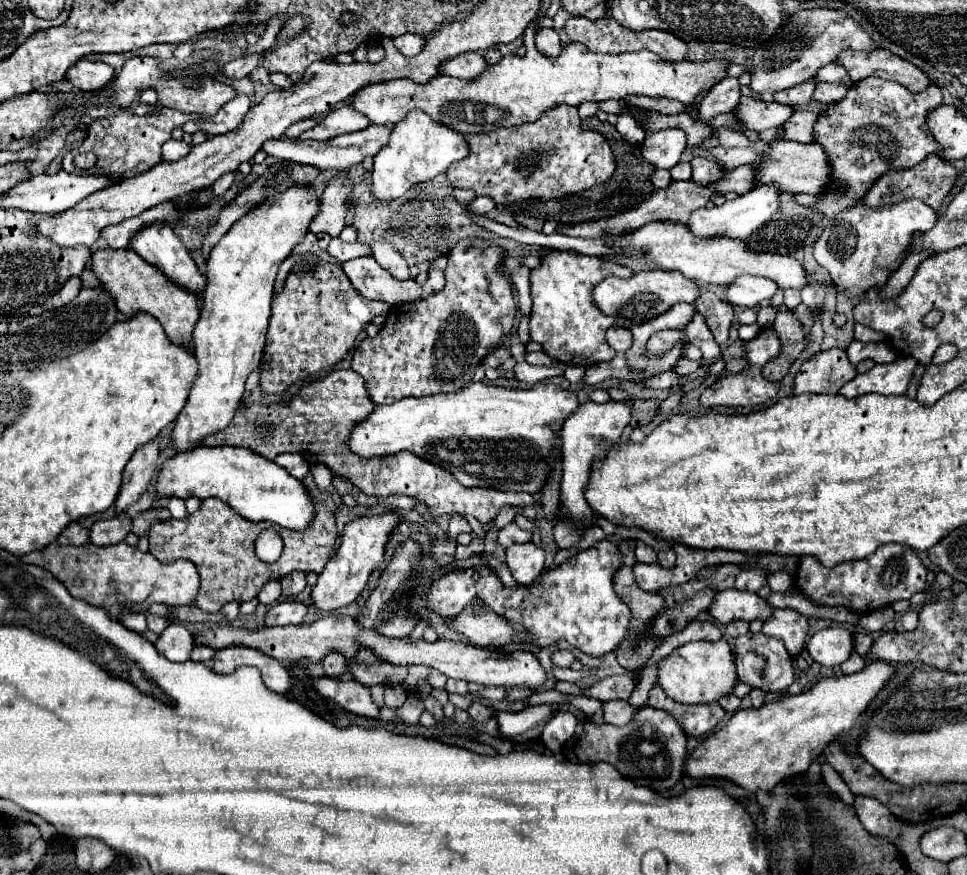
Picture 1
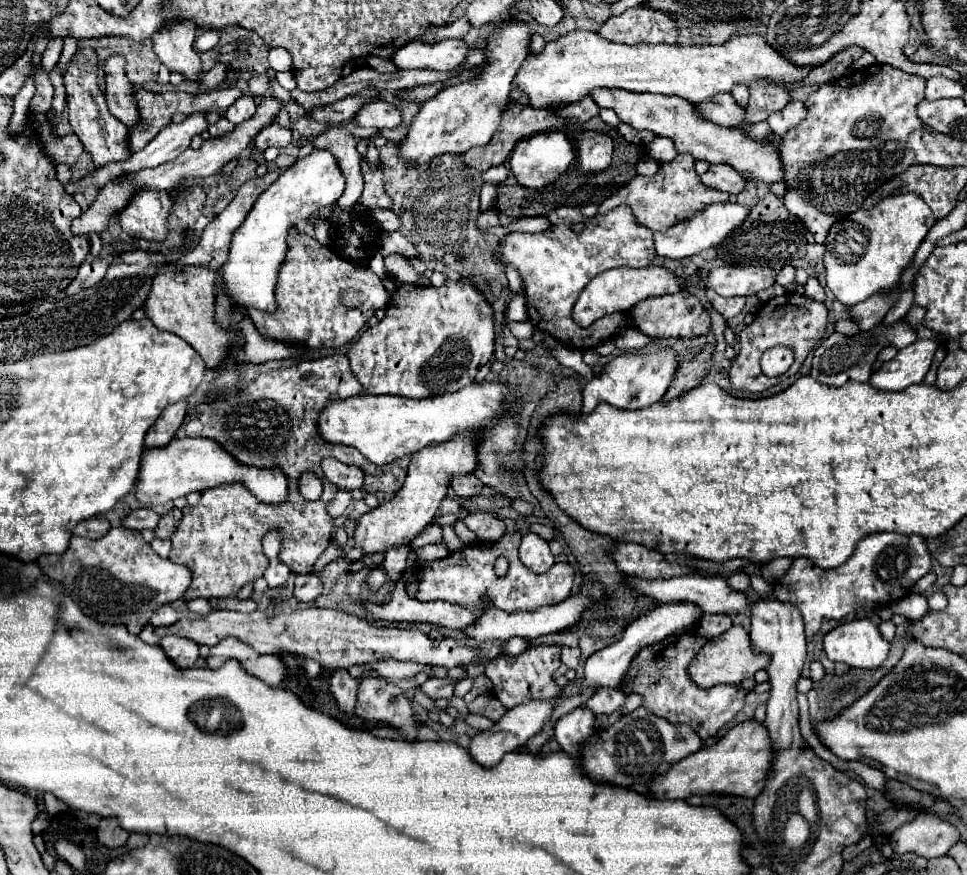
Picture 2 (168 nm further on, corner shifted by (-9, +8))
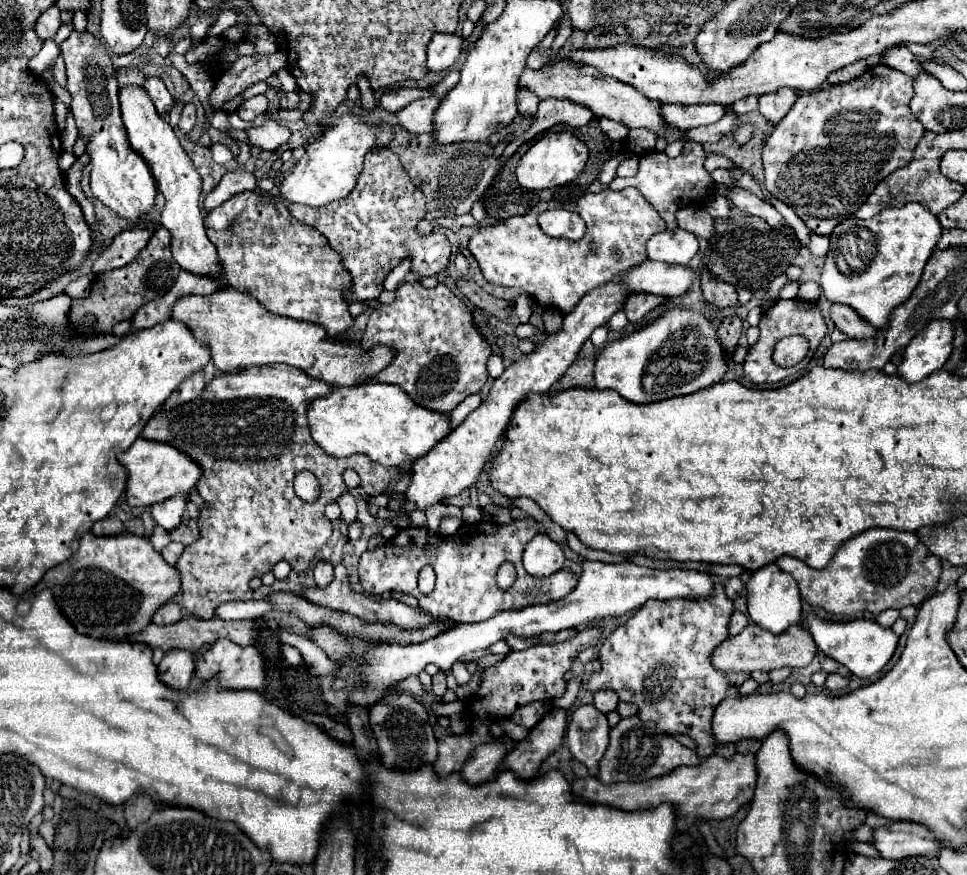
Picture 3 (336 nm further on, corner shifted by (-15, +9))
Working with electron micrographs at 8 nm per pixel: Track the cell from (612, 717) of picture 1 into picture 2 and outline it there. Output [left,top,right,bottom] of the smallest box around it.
[586,689,626,715]

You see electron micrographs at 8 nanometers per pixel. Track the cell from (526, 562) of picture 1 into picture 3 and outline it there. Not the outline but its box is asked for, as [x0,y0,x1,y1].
[524,534,564,576]

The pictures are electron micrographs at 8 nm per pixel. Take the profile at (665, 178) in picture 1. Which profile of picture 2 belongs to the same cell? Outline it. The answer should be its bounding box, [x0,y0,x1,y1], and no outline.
[638,159,660,175]

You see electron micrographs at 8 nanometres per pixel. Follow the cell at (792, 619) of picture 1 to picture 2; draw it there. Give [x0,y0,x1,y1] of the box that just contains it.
[774,533,932,641]

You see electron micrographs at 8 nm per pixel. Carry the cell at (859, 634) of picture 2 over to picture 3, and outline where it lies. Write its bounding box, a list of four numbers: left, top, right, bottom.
[808,616,898,678]

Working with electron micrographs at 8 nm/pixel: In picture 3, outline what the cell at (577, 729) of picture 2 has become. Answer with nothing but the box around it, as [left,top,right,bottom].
[566,704,608,778]

